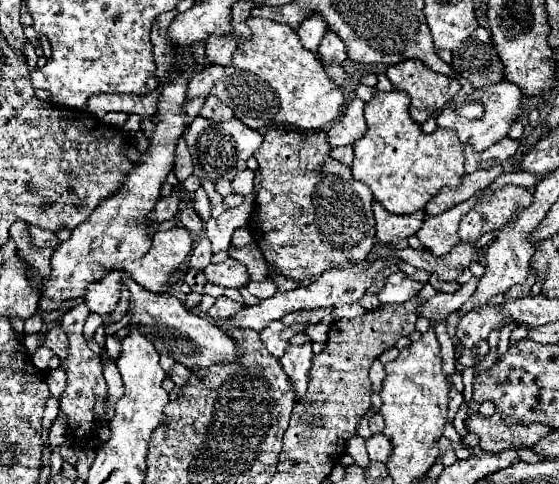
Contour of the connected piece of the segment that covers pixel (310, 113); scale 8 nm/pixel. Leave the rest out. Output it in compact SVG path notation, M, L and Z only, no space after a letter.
M250 17L248 27L252 31L252 39L240 43L232 65L224 71L224 77L206 97L196 97L182 107L187 124L199 116L210 95L224 101L234 111L234 117L256 131L272 123L290 123L300 129L322 129L334 121L344 109L348 89L336 85L328 77L316 55L304 49L298 33L288 25L260 17Z

